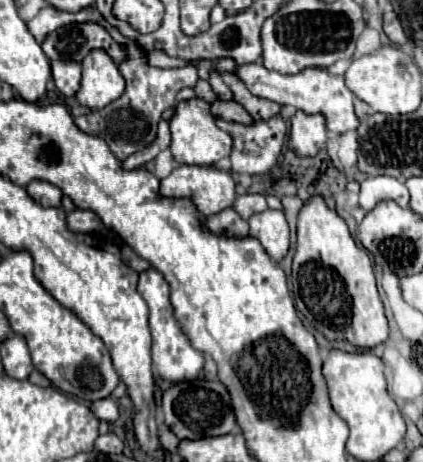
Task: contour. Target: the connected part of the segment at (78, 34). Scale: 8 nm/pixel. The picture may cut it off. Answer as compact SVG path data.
M93 22L63 26L51 32L41 46L51 60L81 62L95 48L105 50L117 64L127 58L127 50L117 44L103 26Z

